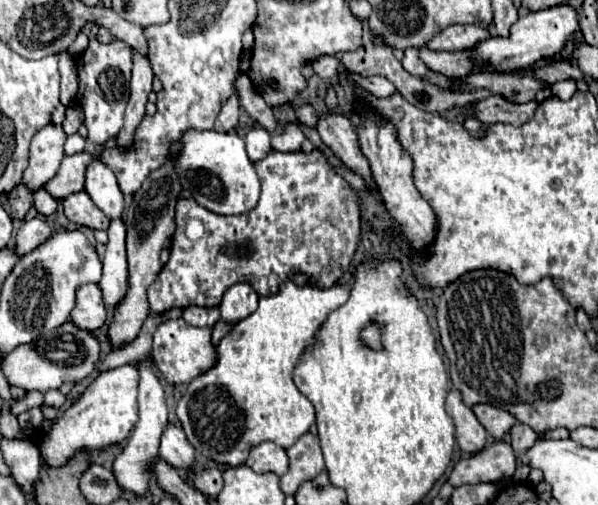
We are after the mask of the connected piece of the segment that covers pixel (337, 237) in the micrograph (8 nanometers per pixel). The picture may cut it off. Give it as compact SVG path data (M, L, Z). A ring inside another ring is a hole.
M313 149L311 153L293 151L281 153L271 151L265 159L255 161L255 171L261 181L261 197L257 207L243 215L217 215L197 205L193 199L181 199L175 207L175 235L171 245L171 255L167 265L161 269L157 281L149 287L149 307L151 313L165 313L173 307L217 307L223 293L235 283L249 283L259 297L273 295L279 291L279 285L291 279L293 273L305 273L311 285L321 285L323 289L335 285L343 277L345 259L353 259L357 243L361 239L361 199L355 189L333 171L333 165L327 157ZM189 219L201 219L205 225L205 235L199 241L189 241L185 235L185 223Z

